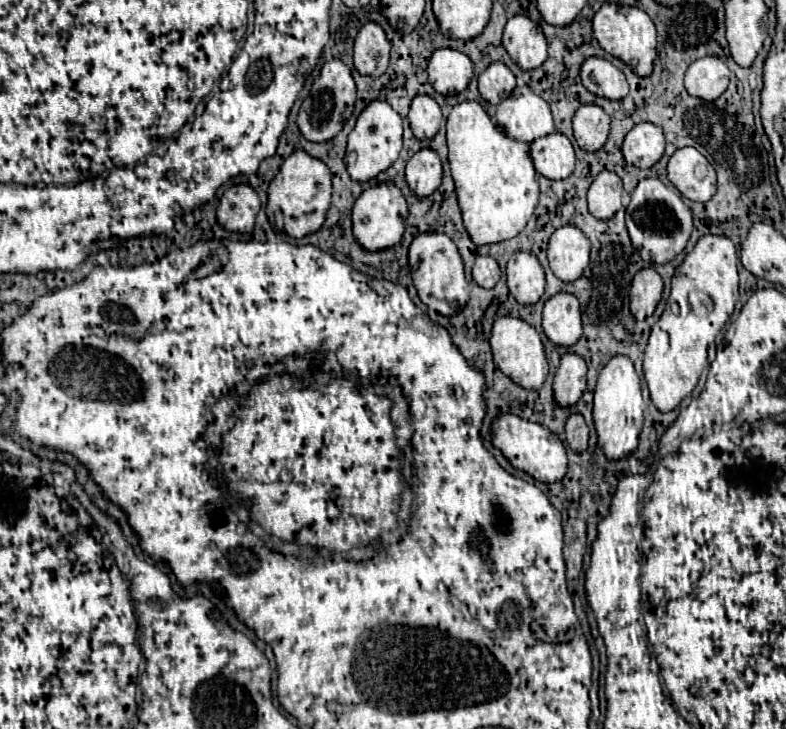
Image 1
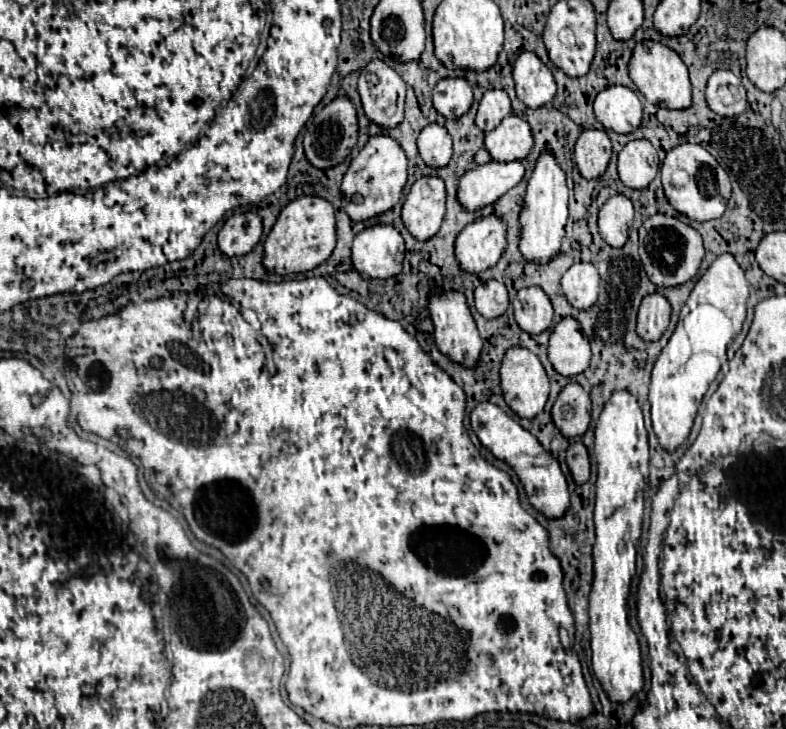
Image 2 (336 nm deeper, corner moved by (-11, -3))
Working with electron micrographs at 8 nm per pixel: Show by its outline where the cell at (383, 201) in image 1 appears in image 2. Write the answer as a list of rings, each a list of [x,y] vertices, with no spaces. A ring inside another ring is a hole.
[[[376,224],[354,238],[352,264],[362,278],[392,278],[402,270],[402,260],[404,240],[394,226]]]

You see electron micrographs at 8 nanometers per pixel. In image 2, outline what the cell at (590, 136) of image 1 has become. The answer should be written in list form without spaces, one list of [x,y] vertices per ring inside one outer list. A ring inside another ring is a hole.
[[[584,130],[574,148],[574,162],[582,178],[600,178],[612,156],[610,138],[604,130]]]

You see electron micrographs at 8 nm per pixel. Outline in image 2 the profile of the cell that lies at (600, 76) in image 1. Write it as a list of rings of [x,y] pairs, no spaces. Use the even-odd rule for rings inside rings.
[[[610,86],[596,96],[594,114],[606,130],[628,134],[638,130],[642,122],[642,104],[634,90],[624,86]]]

